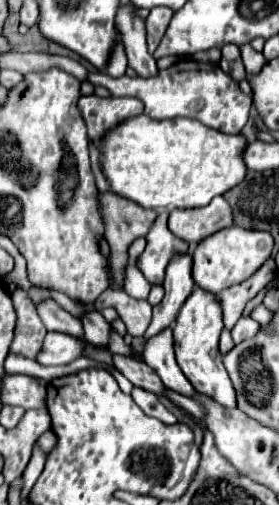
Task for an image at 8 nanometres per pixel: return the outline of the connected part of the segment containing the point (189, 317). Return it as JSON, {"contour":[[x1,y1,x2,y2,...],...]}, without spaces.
{"contour":[[196,288,180,308,172,330,174,330,176,362,184,372,184,376,190,380,190,384,198,392,218,400,222,406,236,408,236,392,232,388,228,372,222,364,222,354,218,350,218,338,220,332,224,330,224,322,222,322,222,306,216,294]]}

